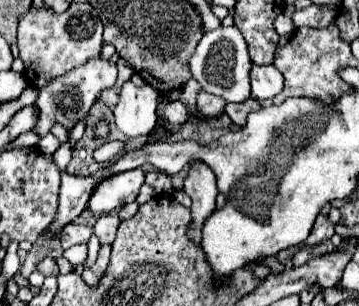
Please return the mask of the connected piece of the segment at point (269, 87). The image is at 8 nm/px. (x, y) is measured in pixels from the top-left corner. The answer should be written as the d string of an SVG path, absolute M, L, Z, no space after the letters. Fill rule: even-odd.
M254 65L250 79L252 79L252 97L258 101L274 99L284 85L282 73L274 65L266 65L266 67Z

